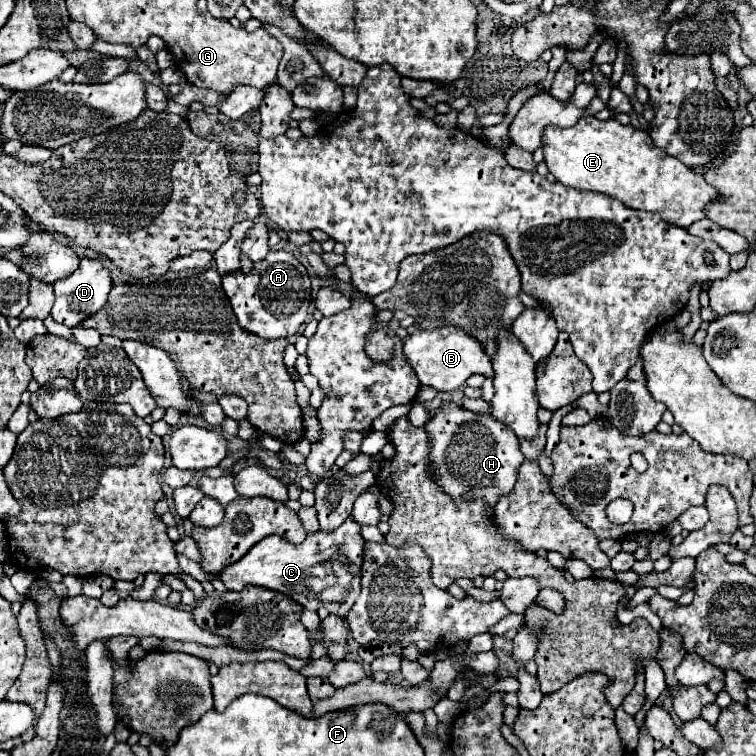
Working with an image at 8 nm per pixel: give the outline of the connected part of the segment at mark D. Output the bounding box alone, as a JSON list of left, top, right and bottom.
[52,257,112,327]

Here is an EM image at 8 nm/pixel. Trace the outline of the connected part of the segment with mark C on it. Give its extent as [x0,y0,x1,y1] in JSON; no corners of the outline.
[218,519,364,617]

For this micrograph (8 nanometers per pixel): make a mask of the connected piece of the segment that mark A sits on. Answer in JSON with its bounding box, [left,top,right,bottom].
[222,251,310,339]

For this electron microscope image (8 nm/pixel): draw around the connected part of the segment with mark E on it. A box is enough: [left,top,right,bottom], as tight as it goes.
[542,117,716,227]

